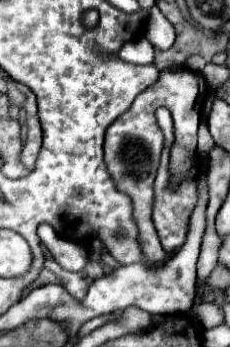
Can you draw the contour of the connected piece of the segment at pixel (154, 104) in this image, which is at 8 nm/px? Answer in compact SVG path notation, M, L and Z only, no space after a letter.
M177 66L175 70L165 68L161 70L159 80L149 90L139 94L133 106L123 116L119 116L105 132L103 150L105 150L105 162L109 168L109 174L115 186L133 200L133 216L139 226L139 242L141 242L143 254L147 256L147 264L151 266L159 266L171 258L169 254L163 252L159 238L157 238L157 230L151 220L151 210L153 210L153 200L155 200L153 182L155 182L159 156L161 156L161 132L157 128L155 110L159 106L165 106L169 108L175 120L175 146L170 152L170 172L173 172L171 184L175 186L183 178L193 178L202 171L193 157L196 156L199 159L197 156L198 130L207 86L205 78L199 72L193 72L183 66Z

